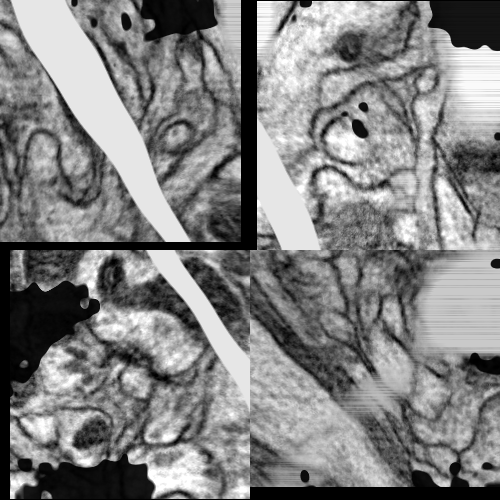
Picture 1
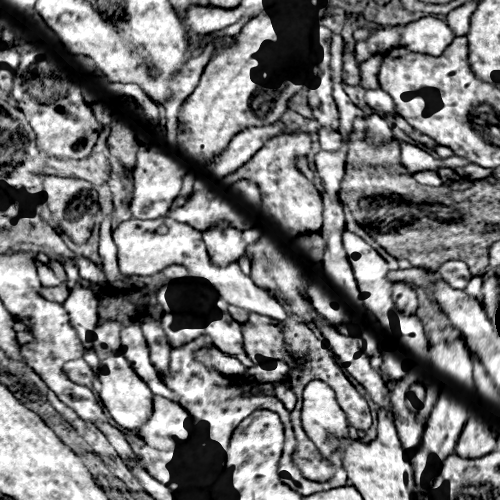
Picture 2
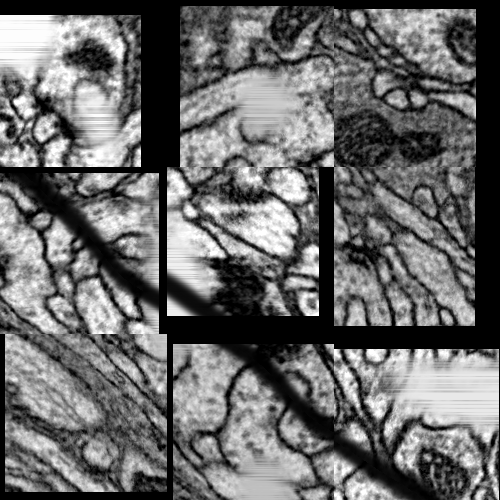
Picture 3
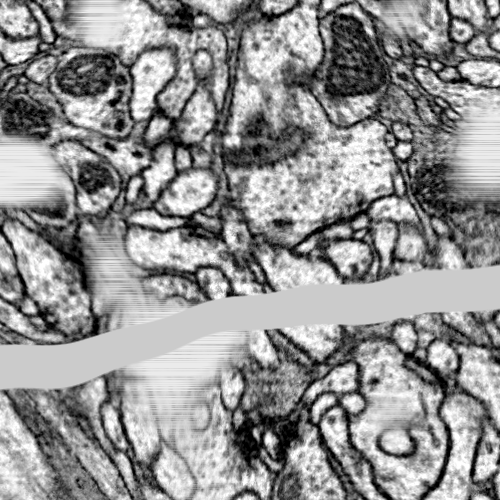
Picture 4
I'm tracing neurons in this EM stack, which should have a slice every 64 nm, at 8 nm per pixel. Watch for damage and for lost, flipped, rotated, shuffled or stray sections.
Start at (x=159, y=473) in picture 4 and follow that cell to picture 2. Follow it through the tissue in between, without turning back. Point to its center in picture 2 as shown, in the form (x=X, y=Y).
(x=170, y=427)

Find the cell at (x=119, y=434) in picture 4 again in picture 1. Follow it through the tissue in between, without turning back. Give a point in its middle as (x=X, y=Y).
(x=337, y=326)

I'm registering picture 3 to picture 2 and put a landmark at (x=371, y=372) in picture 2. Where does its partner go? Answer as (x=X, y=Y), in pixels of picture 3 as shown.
(x=346, y=362)

